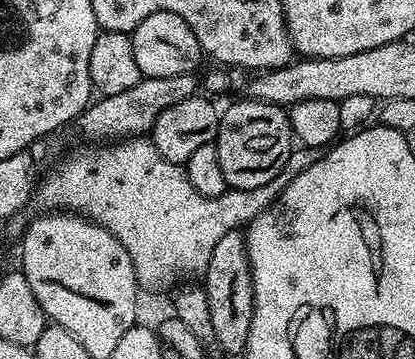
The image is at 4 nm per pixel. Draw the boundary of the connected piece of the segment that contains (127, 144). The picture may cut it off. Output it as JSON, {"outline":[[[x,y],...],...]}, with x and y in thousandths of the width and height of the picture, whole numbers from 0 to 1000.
{"outline":[[[349,379],[296,387],[282,398],[258,401],[246,415],[217,415],[210,426],[188,426],[140,460],[111,496],[104,490],[87,515],[87,560],[111,588],[166,588],[210,616],[227,616],[251,632],[308,699],[318,721],[318,744],[333,769],[335,797],[354,808],[400,811],[407,794],[427,797],[436,772],[467,777],[494,763],[501,733],[511,721],[511,688],[540,666],[540,655],[581,641],[600,627],[602,613],[636,591],[672,549],[723,476],[737,474],[752,454],[766,451],[788,426],[793,407],[701,412],[684,465],[667,482],[665,499],[636,510],[636,521],[614,526],[557,526],[547,521],[540,543],[494,549],[453,510],[446,468],[386,432],[376,421],[369,390]]]}

